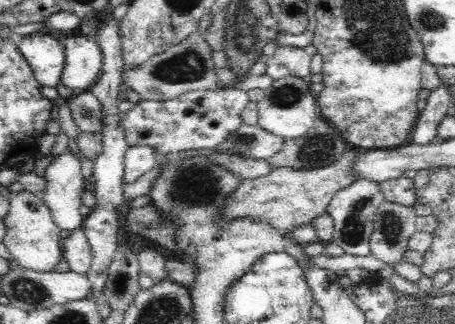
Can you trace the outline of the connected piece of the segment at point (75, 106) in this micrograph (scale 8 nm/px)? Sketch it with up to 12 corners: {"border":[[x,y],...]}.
{"border":[[89,90],[66,105],[80,132],[102,133],[101,102]]}

